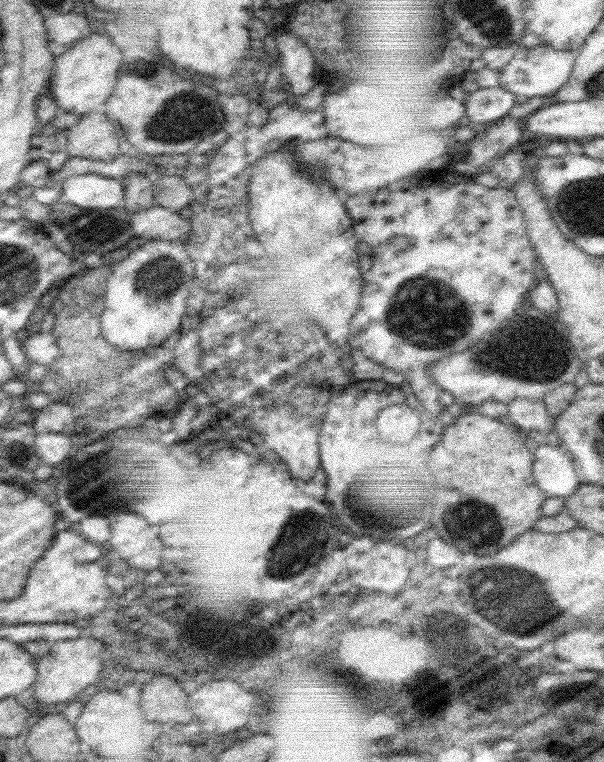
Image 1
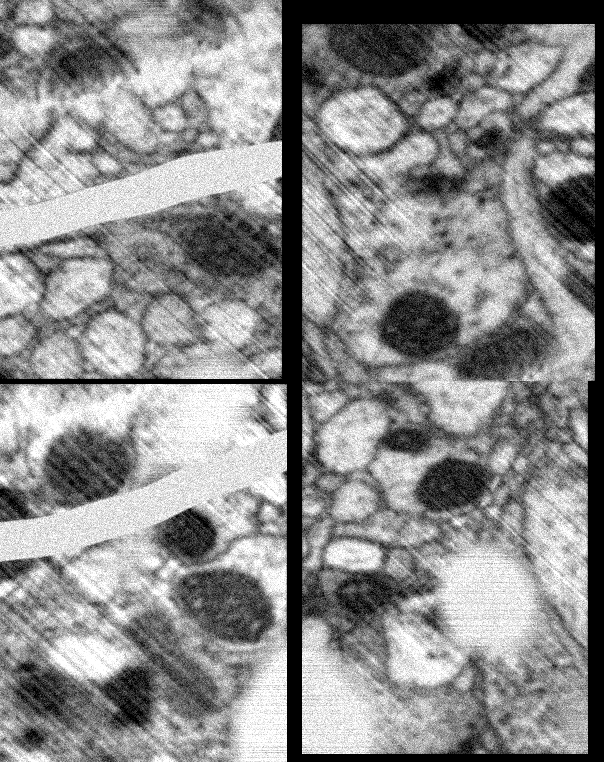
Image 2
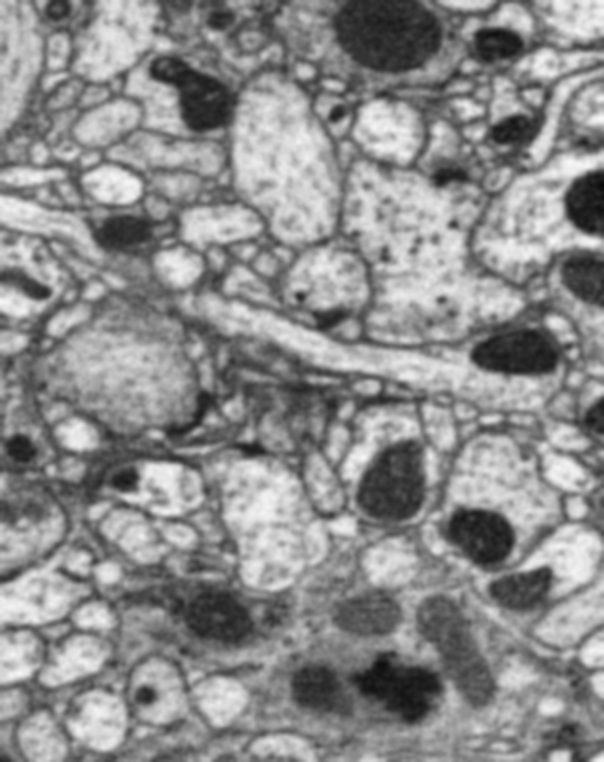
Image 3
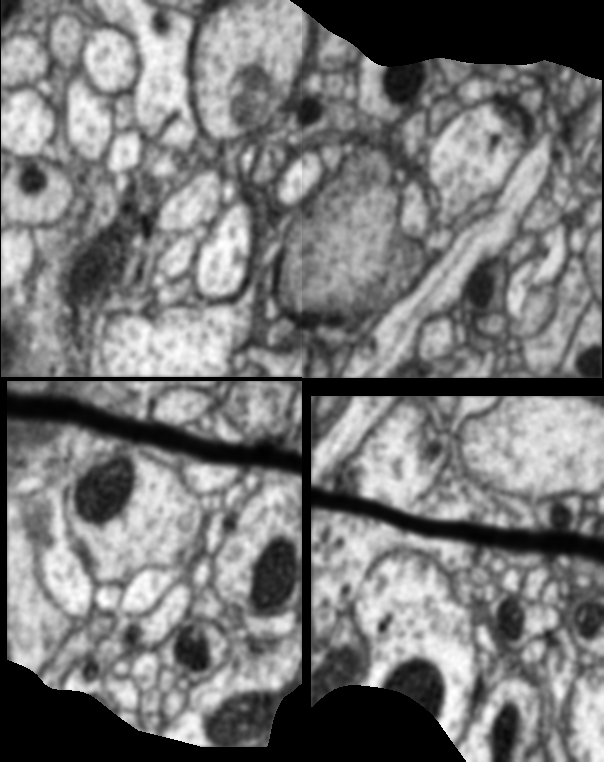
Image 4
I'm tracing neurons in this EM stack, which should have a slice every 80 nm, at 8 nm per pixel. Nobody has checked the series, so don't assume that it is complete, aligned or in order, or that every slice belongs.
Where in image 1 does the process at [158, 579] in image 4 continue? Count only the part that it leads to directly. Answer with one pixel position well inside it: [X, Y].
[554, 473]

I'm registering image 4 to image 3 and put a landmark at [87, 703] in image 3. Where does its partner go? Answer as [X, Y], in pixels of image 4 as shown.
[40, 119]

